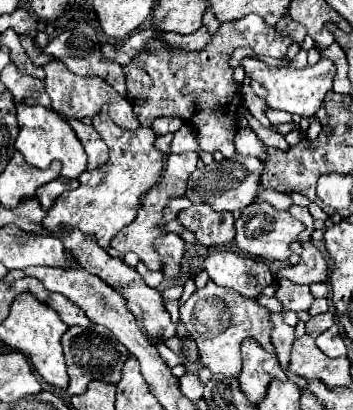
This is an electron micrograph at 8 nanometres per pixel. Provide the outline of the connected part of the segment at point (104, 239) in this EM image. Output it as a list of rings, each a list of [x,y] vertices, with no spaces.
[[[107,107],[93,117],[93,127],[107,143],[111,157],[103,167],[79,175],[79,187],[65,191],[53,203],[43,219],[43,229],[55,237],[61,237],[67,229],[79,229],[85,235],[91,235],[101,249],[109,249],[117,231],[127,227],[137,217],[145,193],[157,185],[163,171],[163,153],[155,147],[157,135],[153,129],[121,129],[107,115]]]

